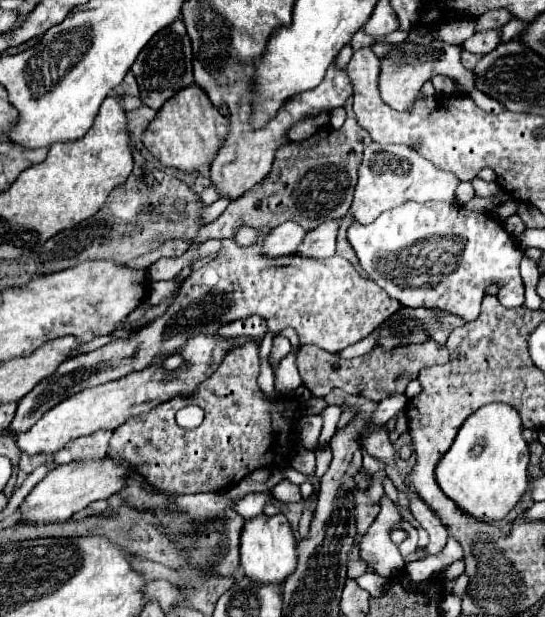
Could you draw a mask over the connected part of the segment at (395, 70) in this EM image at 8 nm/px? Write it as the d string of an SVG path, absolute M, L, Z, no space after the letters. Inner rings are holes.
M431 40L425 46L401 42L387 54L387 58L381 60L381 76L379 76L381 98L385 104L389 104L395 110L409 110L409 106L413 104L413 98L417 98L423 82L431 80L435 74L445 74L445 76L457 80L461 84L461 90L467 94L471 94L477 88L473 72L461 64L461 46L447 44L443 40Z

